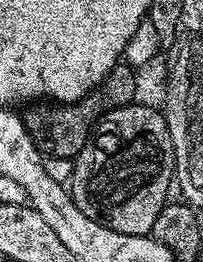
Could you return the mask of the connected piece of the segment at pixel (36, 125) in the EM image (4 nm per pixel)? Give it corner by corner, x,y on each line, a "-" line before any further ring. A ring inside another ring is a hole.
126,64
113,67
101,81
92,88
84,98
75,102
57,102
39,100
26,107
21,117
29,136
33,136
33,144
37,144
39,153
51,158
67,158
74,160
85,148
87,139
91,137
96,122
111,110
134,103
136,91
135,70

